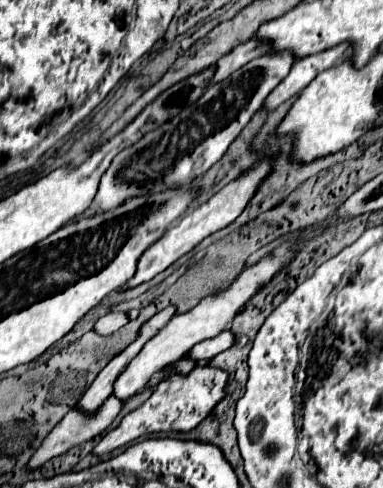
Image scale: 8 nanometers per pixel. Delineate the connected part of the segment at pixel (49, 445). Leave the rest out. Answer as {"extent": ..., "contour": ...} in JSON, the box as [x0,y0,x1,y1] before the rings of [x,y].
{"extent":[29,395,123,467],"contour":[[[109,395],[107,401],[95,411],[85,413],[79,407],[73,407],[57,425],[55,429],[45,437],[39,451],[31,457],[29,467],[41,467],[45,461],[49,461],[55,455],[61,455],[69,451],[75,445],[81,445],[95,435],[103,433],[119,415],[123,401],[115,395]]]}

